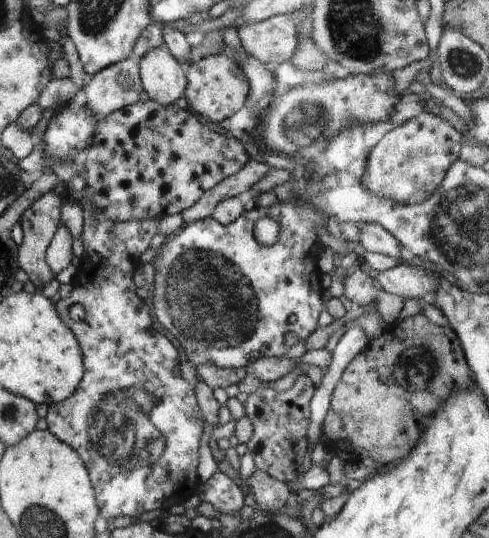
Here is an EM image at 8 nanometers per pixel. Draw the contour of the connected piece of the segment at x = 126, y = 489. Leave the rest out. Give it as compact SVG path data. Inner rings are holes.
M88 187L79 200L83 215L80 241L84 254L70 283L73 290L57 301L55 306L59 318L74 332L80 344L85 372L70 397L49 406L45 417L47 429L82 458L95 491L99 512L106 519L123 515L138 517L144 511L167 511L178 503L189 504L200 483L197 472L198 448L205 419L192 385L180 375L178 349L152 326L151 309L144 300L143 291L139 291L132 280L140 264L139 257L150 247L160 220L150 218L111 222L95 206ZM72 304L82 305L84 319L74 321L69 316L68 308Z

